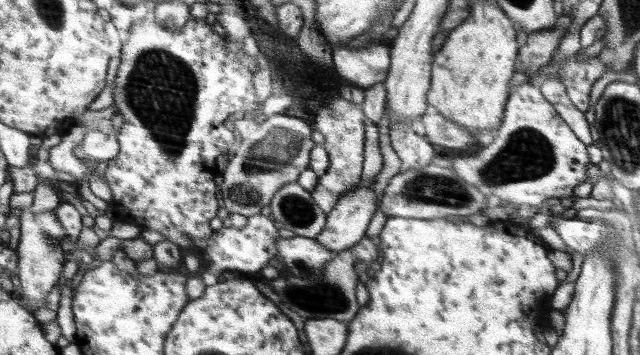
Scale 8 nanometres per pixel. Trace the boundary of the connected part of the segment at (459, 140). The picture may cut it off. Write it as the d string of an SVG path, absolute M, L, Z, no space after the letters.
M428 105L425 114L422 114L419 120L425 126L425 137L432 144L439 144L465 153L475 152L473 146L478 142L470 132L460 124L444 117L434 106Z

